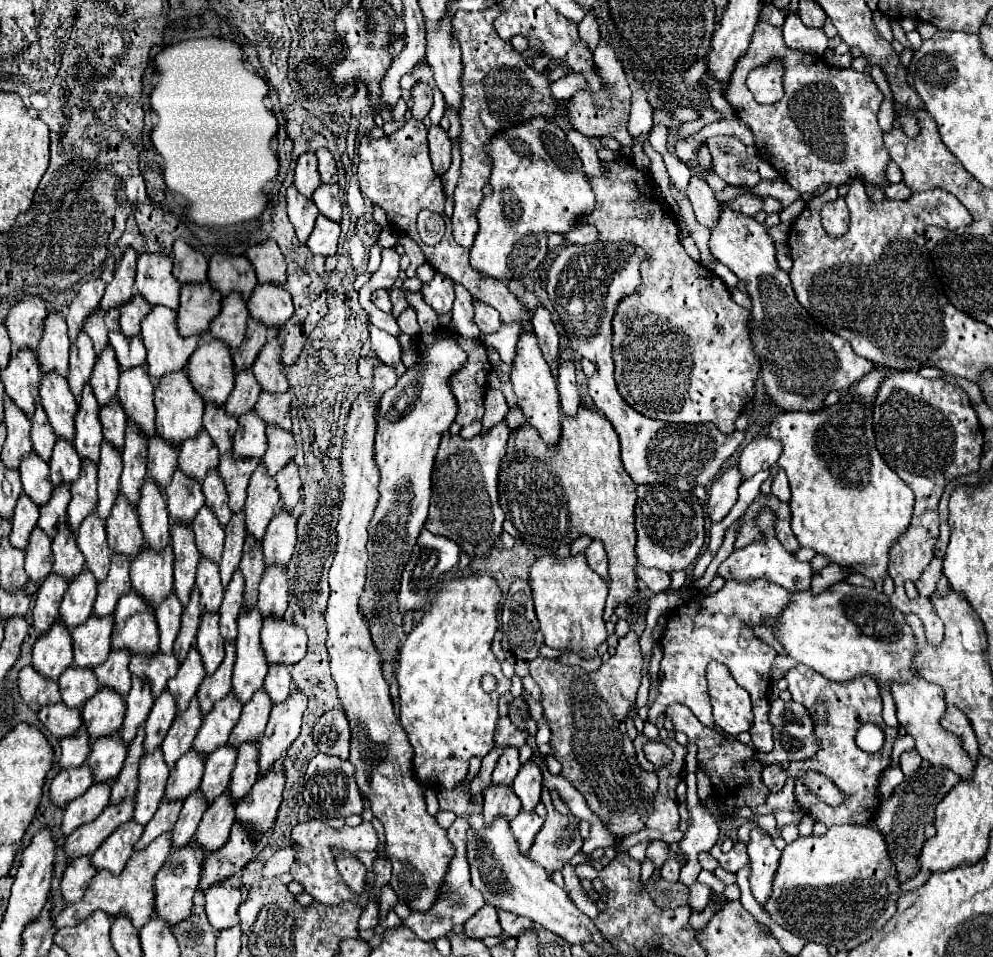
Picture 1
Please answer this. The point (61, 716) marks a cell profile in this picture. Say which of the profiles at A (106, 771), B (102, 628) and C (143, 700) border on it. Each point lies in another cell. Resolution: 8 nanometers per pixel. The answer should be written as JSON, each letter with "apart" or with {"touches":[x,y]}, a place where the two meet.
{"A":"apart","B":"apart","C":"apart"}

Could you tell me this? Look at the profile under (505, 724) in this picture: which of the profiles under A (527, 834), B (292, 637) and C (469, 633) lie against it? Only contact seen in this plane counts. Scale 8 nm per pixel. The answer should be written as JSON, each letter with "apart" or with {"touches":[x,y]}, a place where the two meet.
{"A":"apart","B":"apart","C":{"touches":[494,729]}}

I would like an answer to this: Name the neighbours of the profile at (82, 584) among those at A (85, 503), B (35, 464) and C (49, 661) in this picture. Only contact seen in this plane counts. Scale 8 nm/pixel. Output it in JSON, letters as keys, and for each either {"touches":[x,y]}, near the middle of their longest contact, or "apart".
{"A":"apart","B":"apart","C":{"touches":[64,625]}}

